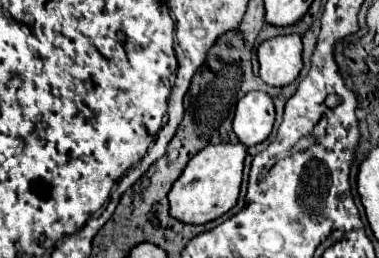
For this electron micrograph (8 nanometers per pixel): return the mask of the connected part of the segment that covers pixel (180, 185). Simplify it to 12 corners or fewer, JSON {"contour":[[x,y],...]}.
{"contour":[[246,146],[200,150],[174,182],[176,220],[206,224],[238,202]]}

